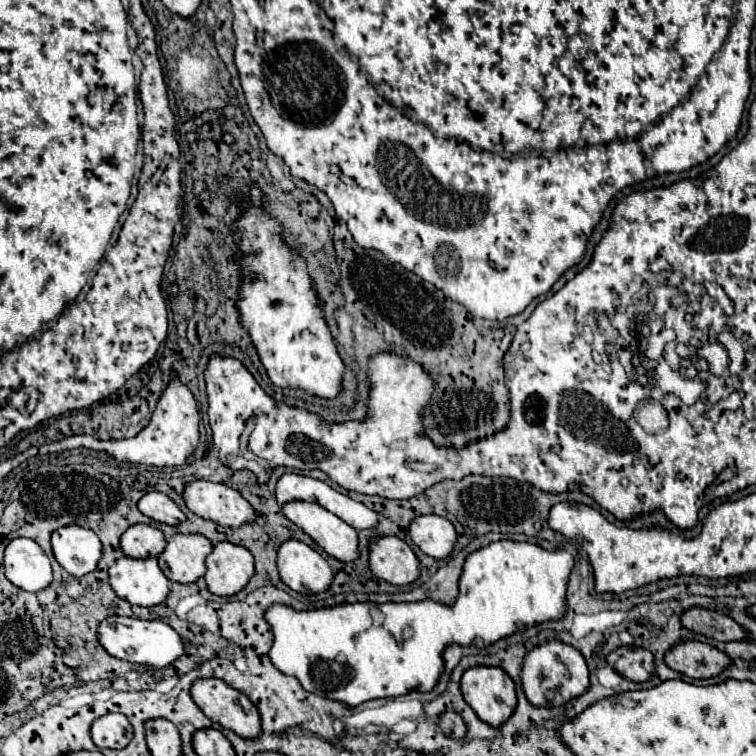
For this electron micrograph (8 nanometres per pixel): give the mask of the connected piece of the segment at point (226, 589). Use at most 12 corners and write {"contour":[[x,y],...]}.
{"contour":[[230,541],[206,557],[206,585],[222,597],[254,575],[252,553]]}

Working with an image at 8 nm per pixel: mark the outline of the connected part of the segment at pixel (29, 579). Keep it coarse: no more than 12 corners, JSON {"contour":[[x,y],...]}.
{"contour":[[16,537],[4,551],[6,577],[24,591],[52,581],[36,541]]}

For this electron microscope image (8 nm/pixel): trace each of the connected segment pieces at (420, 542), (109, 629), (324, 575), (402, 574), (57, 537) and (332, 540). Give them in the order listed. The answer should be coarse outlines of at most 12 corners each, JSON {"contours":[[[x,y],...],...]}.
{"contours":[[[430,513],[410,523],[410,537],[426,555],[450,555],[456,531]],[[110,615],[98,641],[112,657],[166,667],[184,653],[166,621]],[[288,539],[278,549],[280,579],[298,593],[332,583],[328,561]],[[394,535],[368,545],[370,571],[392,585],[418,579],[418,559]],[[92,529],[52,533],[56,561],[74,577],[96,569],[102,543]],[[288,501],[282,513],[330,557],[354,561],[358,533],[308,501]]]}

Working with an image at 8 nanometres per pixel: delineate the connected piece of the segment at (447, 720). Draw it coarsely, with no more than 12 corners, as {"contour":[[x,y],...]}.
{"contour":[[454,711],[438,717],[438,729],[448,737],[464,737],[466,723]]}

